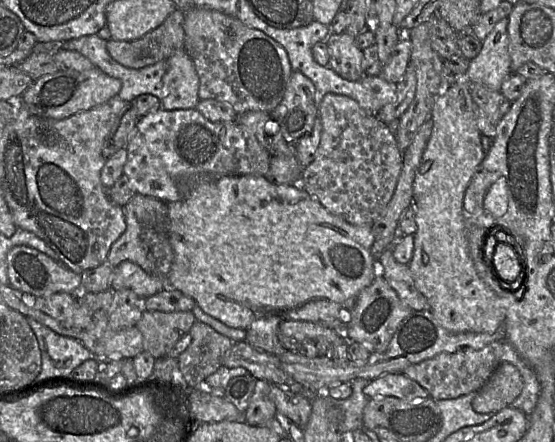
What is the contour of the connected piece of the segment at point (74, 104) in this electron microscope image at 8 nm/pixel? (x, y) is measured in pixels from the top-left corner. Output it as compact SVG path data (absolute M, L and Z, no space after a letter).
M97 67L87 71L62 70L35 80L19 99L32 114L60 120L107 102L118 95L121 87L122 82L119 79L109 76Z

